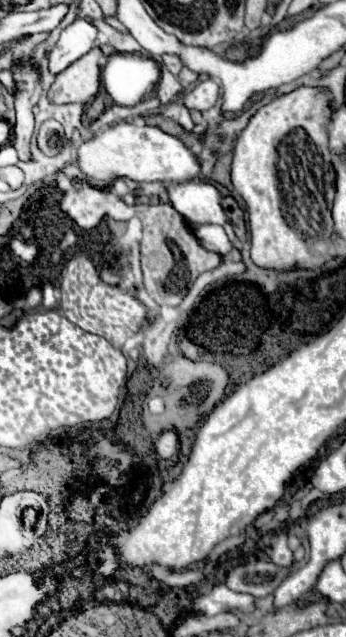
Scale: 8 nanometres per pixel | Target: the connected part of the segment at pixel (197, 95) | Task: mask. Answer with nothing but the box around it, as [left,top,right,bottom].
[182,78,218,112]

